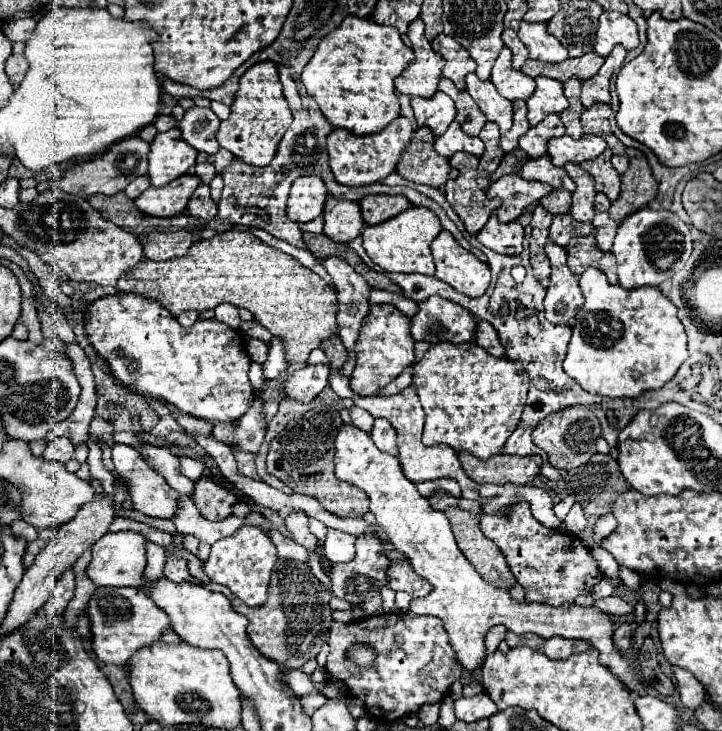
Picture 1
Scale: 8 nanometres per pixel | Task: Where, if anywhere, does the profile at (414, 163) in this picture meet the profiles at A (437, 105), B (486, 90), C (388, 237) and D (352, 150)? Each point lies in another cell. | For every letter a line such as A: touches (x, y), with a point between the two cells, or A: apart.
A: touches (429, 129)
B: apart
C: apart
D: touches (405, 149)

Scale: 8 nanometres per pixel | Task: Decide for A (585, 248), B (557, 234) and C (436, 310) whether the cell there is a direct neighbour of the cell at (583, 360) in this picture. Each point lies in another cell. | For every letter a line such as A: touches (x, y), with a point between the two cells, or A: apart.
A: touches (602, 272)
B: apart
C: apart

